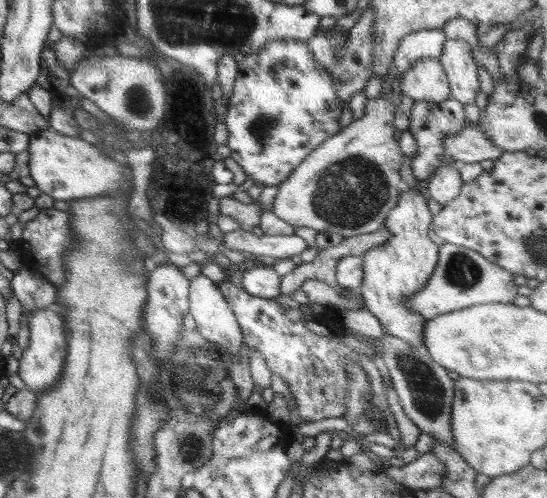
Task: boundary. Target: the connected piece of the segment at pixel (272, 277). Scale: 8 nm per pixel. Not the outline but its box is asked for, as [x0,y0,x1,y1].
[240,266,281,297]

